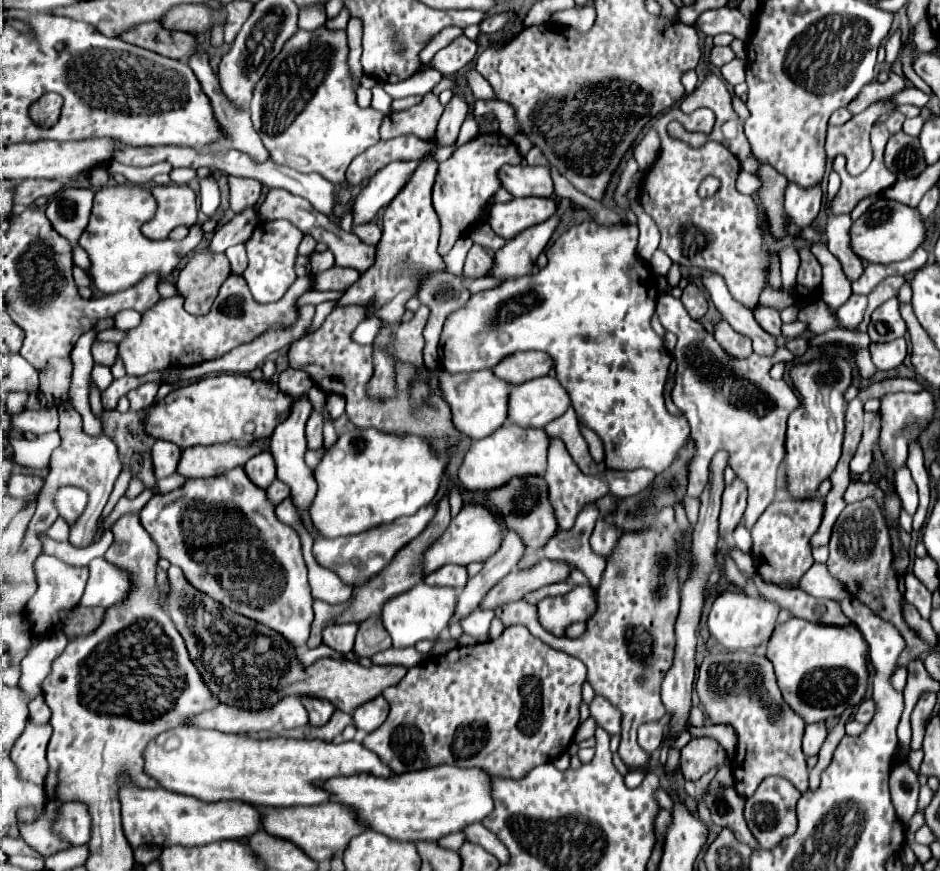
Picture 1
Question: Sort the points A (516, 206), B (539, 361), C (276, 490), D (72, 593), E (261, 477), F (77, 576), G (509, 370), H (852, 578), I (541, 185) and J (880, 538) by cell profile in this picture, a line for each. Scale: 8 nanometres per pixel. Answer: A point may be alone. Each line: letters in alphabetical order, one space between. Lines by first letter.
A
B G
C
D F
E
H J
I

